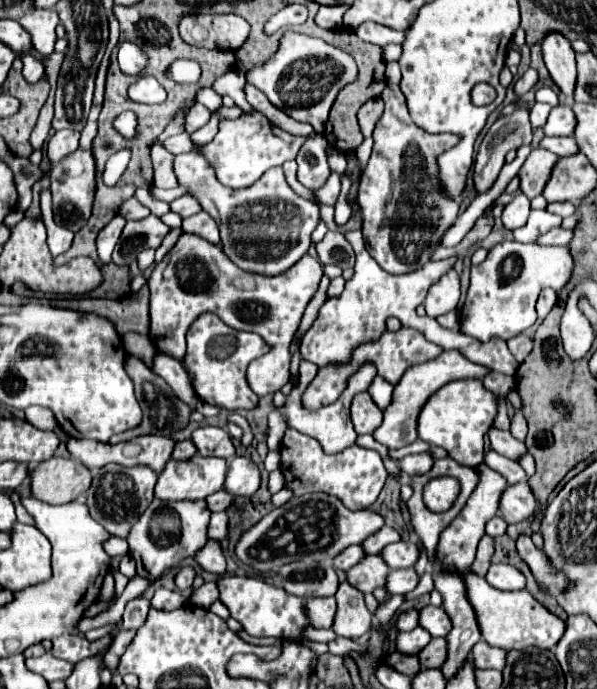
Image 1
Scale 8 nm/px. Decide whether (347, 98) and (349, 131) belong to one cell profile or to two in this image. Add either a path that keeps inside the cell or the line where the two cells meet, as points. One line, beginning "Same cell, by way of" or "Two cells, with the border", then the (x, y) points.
Same cell, by way of (349, 115)

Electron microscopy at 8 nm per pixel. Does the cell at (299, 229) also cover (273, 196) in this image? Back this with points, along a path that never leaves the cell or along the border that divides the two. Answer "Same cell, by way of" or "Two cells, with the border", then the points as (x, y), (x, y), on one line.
Same cell, by way of (277, 220)

